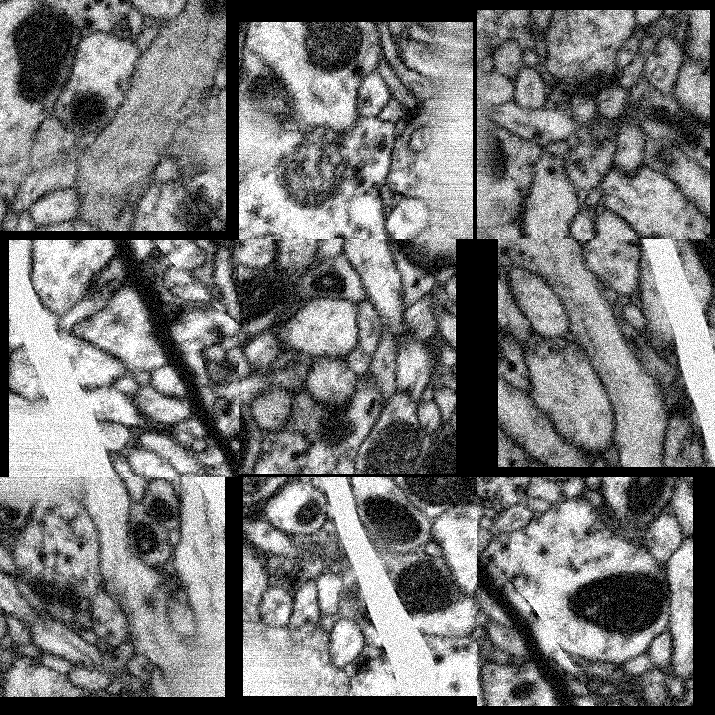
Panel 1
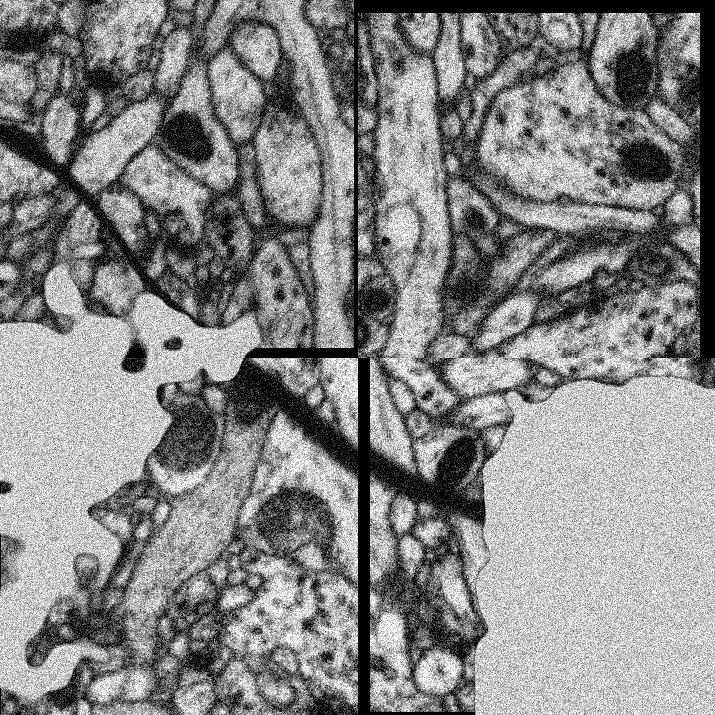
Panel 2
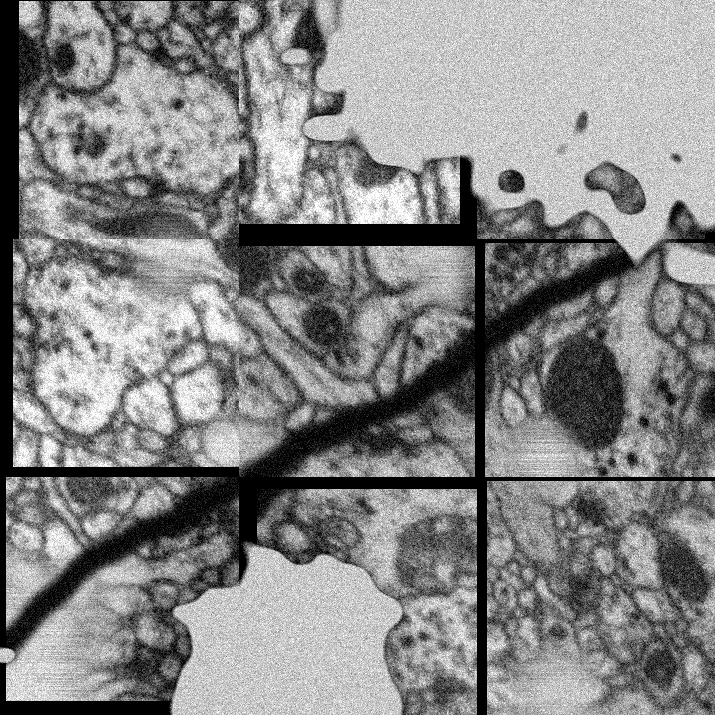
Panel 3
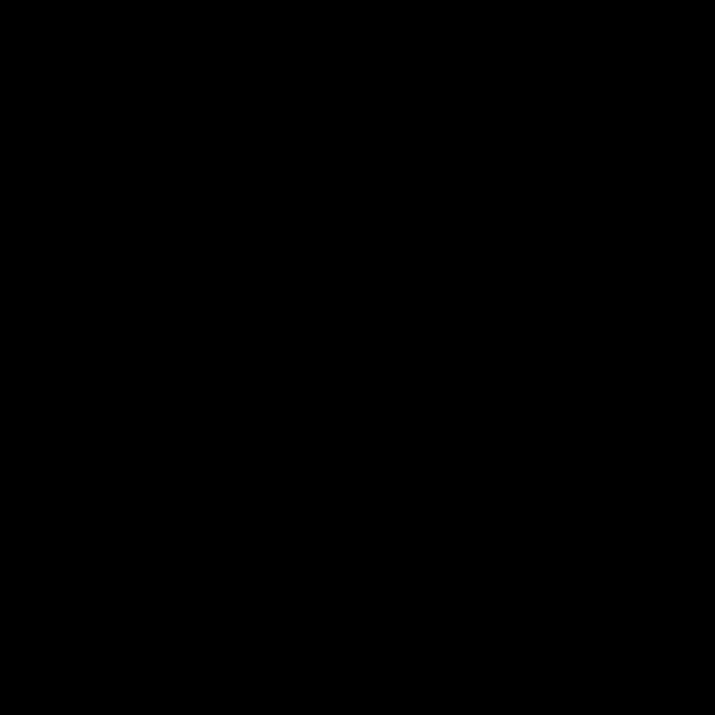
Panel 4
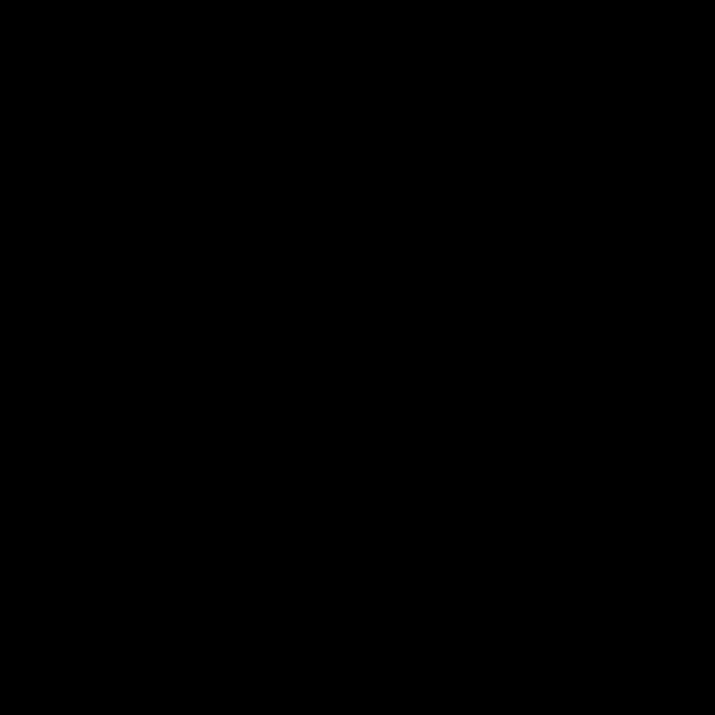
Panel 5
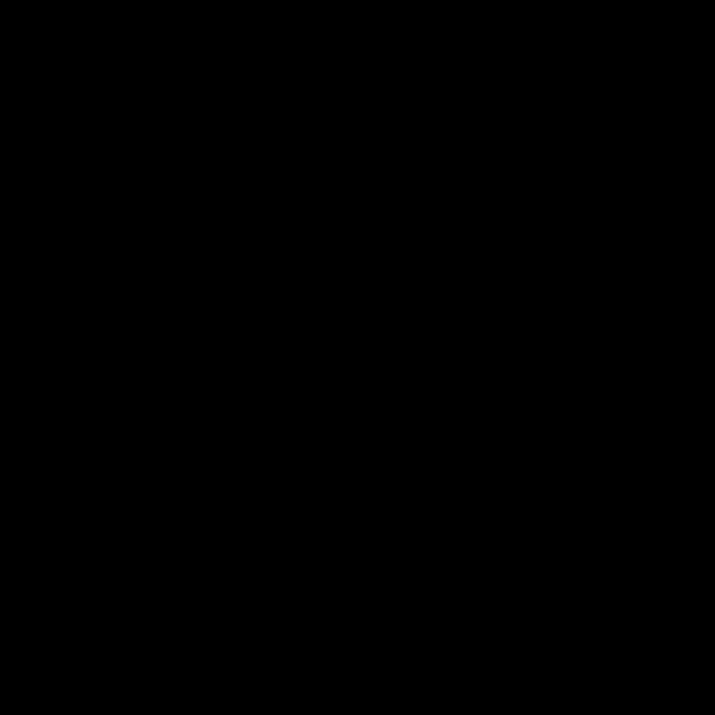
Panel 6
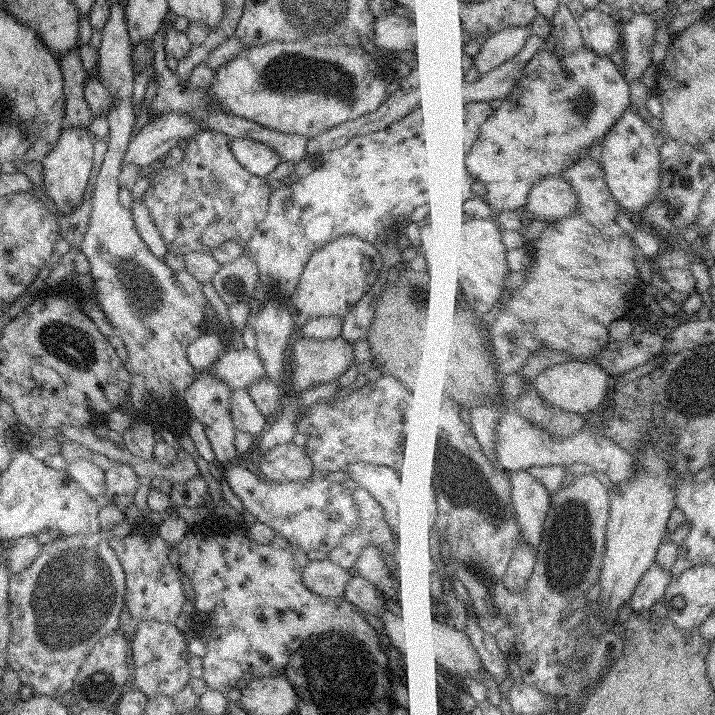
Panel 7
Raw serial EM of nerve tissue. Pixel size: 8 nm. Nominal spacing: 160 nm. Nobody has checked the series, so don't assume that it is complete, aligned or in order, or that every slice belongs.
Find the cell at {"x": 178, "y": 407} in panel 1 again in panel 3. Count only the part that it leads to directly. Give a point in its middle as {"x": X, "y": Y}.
{"x": 196, "y": 398}

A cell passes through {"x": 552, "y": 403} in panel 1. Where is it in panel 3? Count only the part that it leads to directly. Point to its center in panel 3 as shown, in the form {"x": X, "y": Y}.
{"x": 381, "y": 192}

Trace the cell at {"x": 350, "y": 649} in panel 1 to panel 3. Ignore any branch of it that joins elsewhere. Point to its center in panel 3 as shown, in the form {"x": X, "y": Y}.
{"x": 151, "y": 630}

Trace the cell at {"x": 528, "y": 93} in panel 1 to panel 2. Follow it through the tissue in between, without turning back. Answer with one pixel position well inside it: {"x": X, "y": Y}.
{"x": 62, "y": 124}

